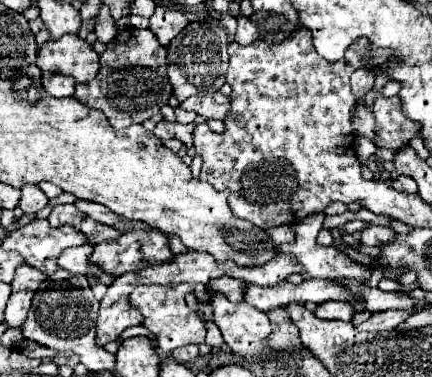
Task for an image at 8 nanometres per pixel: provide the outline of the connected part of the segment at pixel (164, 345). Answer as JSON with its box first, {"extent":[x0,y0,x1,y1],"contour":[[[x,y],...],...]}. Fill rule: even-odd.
{"extent":[130,284,206,354],"contour":[[[178,284],[178,288],[166,288],[166,286],[138,286],[134,288],[134,292],[130,294],[130,302],[134,304],[134,308],[138,308],[144,316],[144,326],[158,336],[158,344],[160,350],[170,354],[174,348],[180,346],[188,346],[188,344],[202,344],[206,338],[206,328],[204,328],[204,320],[200,318],[198,312],[194,312],[188,302],[186,296],[194,292],[192,284]]]}

